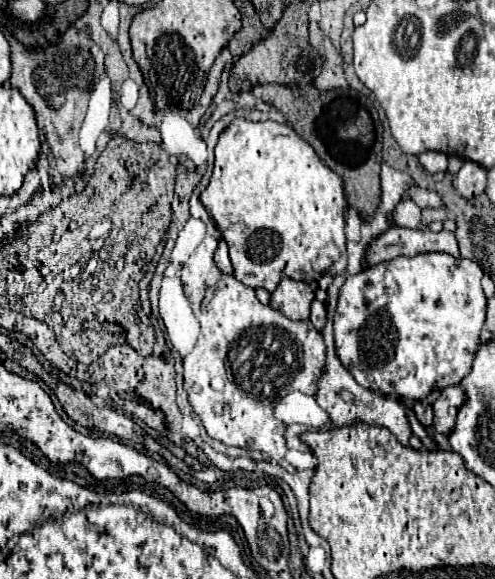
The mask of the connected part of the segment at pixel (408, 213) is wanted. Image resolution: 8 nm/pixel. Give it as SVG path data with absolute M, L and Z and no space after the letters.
M403 198L399 206L391 214L387 214L391 226L403 226L403 228L419 228L421 226L421 208L415 206L413 200Z

